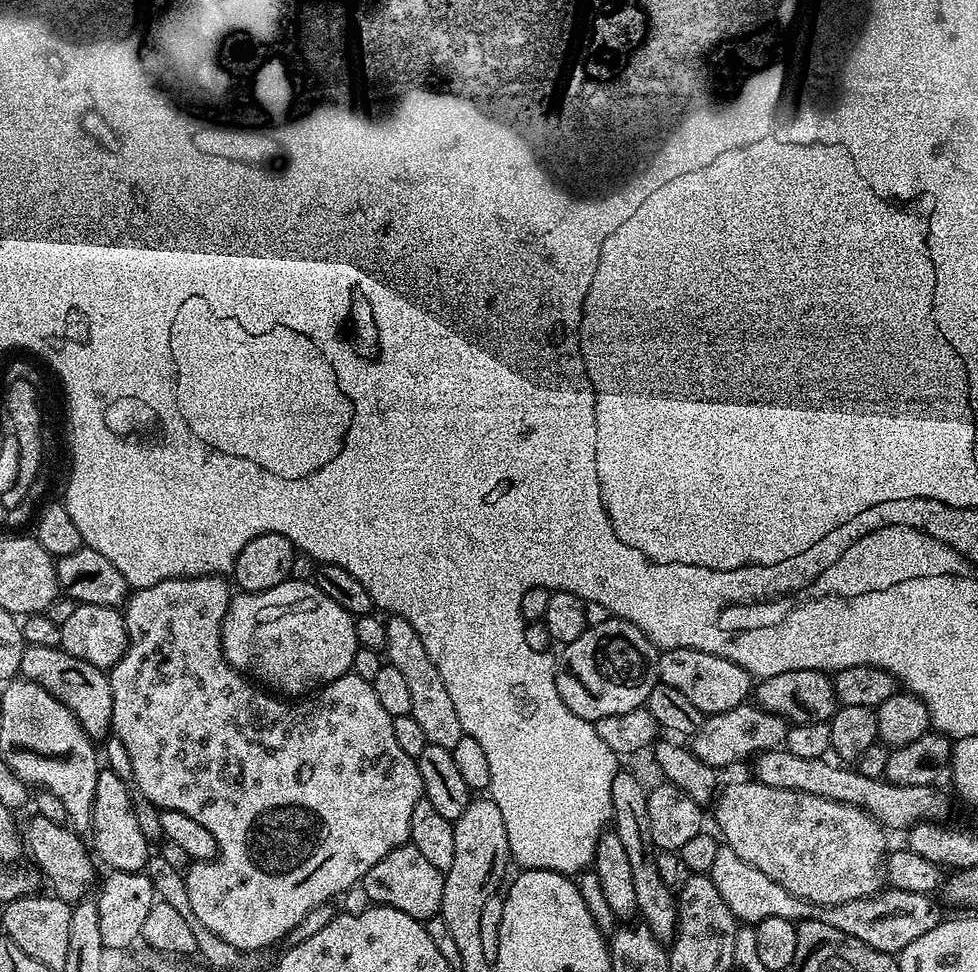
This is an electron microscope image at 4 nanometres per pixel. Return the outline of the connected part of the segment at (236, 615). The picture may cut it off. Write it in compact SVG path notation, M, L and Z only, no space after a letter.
M291 579L283 580L265 592L240 592L233 595L222 622L220 637L224 657L232 668L257 681L265 680L260 682L288 698L307 697L340 676L349 675L358 647L355 619L346 610L342 610L338 602L326 598L326 594L322 594L315 583Z

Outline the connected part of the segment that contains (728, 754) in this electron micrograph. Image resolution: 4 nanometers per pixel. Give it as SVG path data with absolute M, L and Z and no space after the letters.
M745 702L734 706L734 710L722 710L722 714L707 717L704 725L691 737L690 747L702 762L706 762L711 768L723 770L739 760L751 761L761 752L779 749L788 737L789 727L789 721L778 714L770 714L755 703Z

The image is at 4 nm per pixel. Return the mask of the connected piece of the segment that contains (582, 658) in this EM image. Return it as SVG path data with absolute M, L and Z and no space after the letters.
M611 618L601 624L593 624L574 642L563 645L560 661L554 664L556 669L556 695L562 698L578 718L597 721L611 715L624 714L626 711L642 708L647 705L650 690L658 683L658 658L660 652L648 635L638 626L625 620Z

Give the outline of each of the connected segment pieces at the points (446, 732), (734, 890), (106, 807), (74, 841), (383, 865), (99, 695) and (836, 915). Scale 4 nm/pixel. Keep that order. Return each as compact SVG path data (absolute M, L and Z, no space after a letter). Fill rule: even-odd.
M389 615L384 620L386 642L383 651L387 663L394 666L402 674L406 686L410 689L410 706L414 722L426 733L428 743L434 746L452 749L465 736L462 722L458 722L458 710L454 710L454 702L450 702L450 693L442 682L442 674L438 674L438 666L430 662L430 654L426 654L426 646L422 646L422 638L418 638L418 630L406 622L406 618Z
M721 845L718 856L714 860L711 870L711 878L722 900L730 907L737 921L743 922L748 926L761 924L766 918L786 918L793 922L807 920L813 915L813 905L807 900L799 900L786 886L778 886L774 878L766 878L762 870L750 866L750 862L742 862L734 850L730 850L728 845Z
M101 770L98 774L98 790L94 792L91 836L91 847L101 865L109 864L107 867L114 872L145 871L144 863L148 860L148 840L144 837L144 828L140 825L139 818L136 817L132 796L116 772Z
M36 814L33 815L33 820L28 825L23 825L22 839L32 863L39 868L47 887L48 884L52 887L49 888L51 895L60 900L75 902L85 899L91 893L88 891L91 890L92 883L94 883L93 888L97 883L97 865L94 863L94 856L89 845L85 841L84 845L80 841L83 839L71 827L58 822L50 822L50 818L42 818ZM92 860L94 865L92 865Z
M411 842L390 850L382 862L374 862L362 881L362 889L372 899L369 901L373 905L402 910L402 914L410 914L410 918L421 922L440 915L443 885L444 873L430 863Z
M30 644L25 647L22 654L20 676L26 680L33 680L38 686L54 694L54 698L61 700L74 714L74 718L78 718L78 722L93 741L100 742L104 735L109 735L114 694L110 690L108 672L105 669L95 668L90 662L69 656L61 647L50 648Z
M892 888L882 890L874 896L825 907L822 919L830 926L842 930L842 934L850 934L858 938L858 942L874 946L874 950L898 954L906 946L910 946L914 938L922 938L926 930L934 930L934 926L940 923L942 913L936 909L932 899L931 895L923 892L907 892L901 888Z

